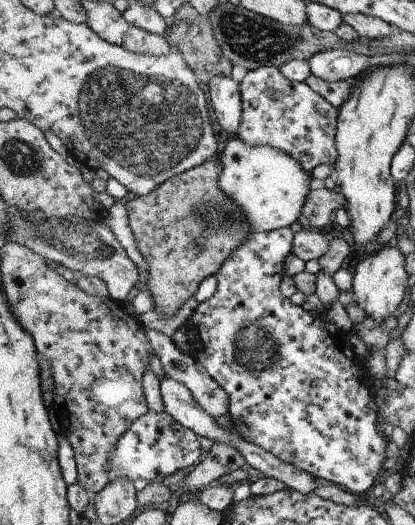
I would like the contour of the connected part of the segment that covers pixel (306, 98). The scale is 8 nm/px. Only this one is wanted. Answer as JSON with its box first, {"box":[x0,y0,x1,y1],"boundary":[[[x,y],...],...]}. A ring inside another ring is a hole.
{"box":[236,66,338,175],"boundary":[[[266,66],[248,70],[239,83],[239,89],[242,115],[236,136],[246,145],[268,145],[286,151],[308,175],[321,163],[335,165],[338,110],[327,99],[312,91],[305,81],[289,80],[276,66]]]}

